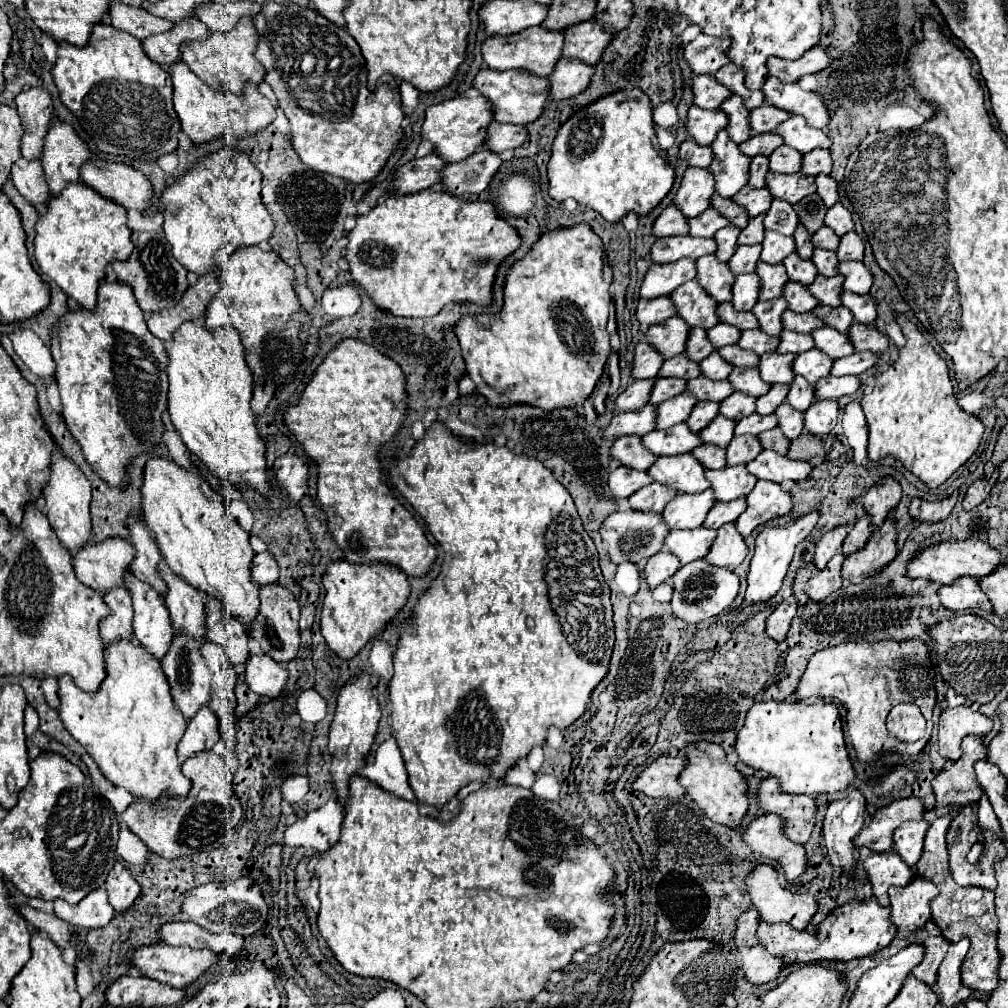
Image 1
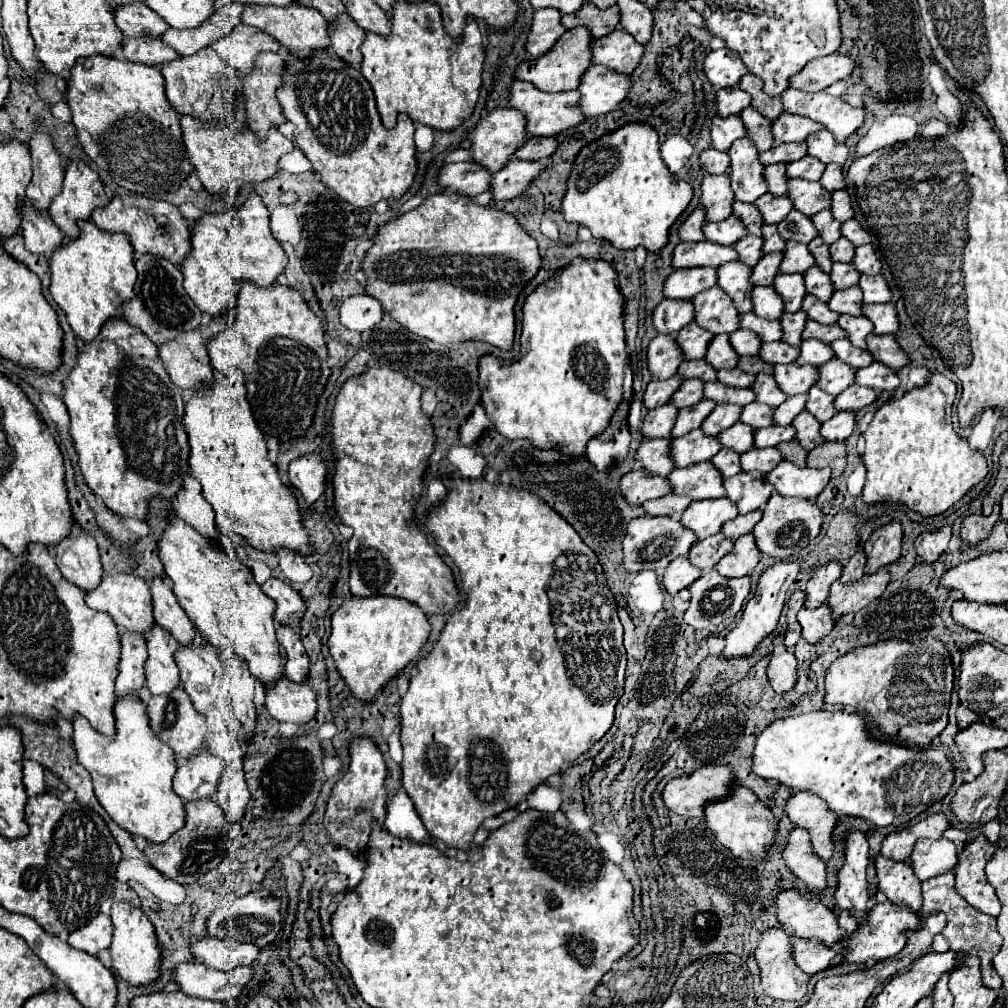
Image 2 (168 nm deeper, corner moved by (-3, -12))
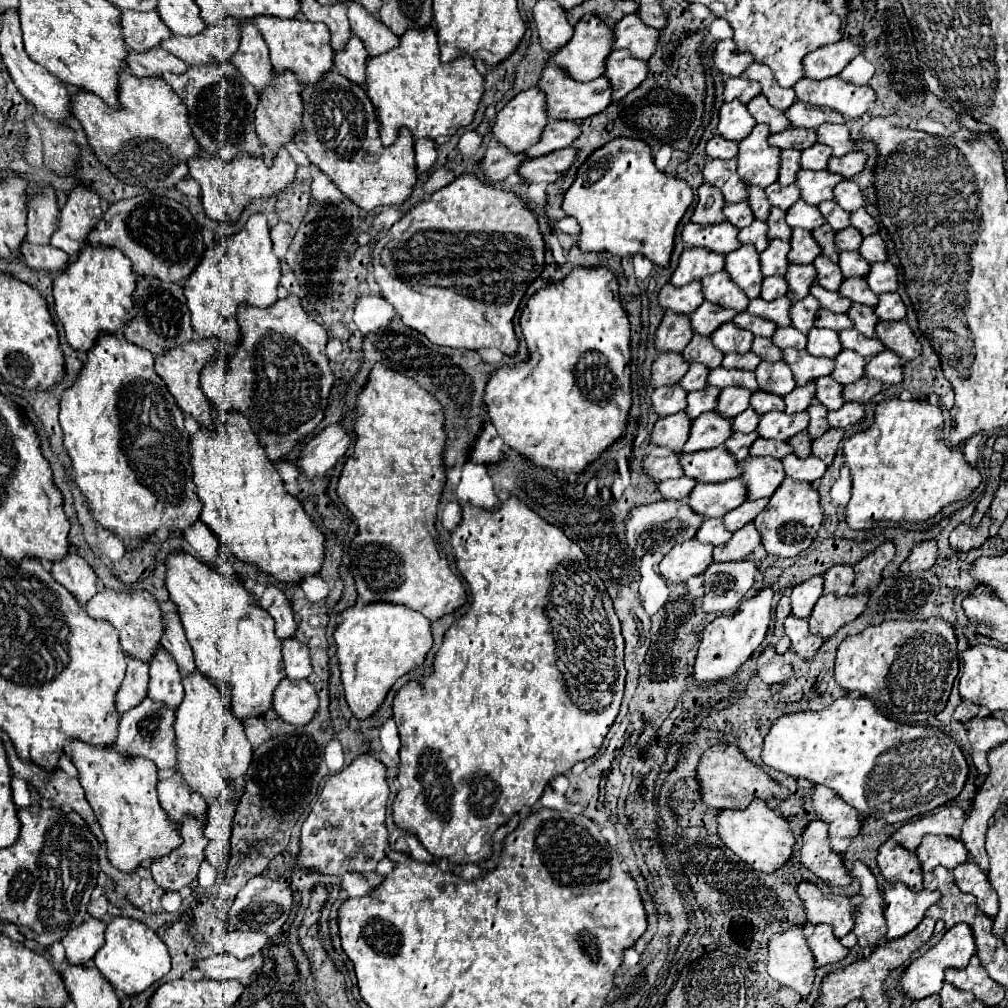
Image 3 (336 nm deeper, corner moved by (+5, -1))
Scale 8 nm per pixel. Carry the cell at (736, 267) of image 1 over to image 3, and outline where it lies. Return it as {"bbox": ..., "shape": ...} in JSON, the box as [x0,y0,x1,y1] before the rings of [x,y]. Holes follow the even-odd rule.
{"bbox":[760,239,788,277],"shape":[[[772,239],[768,247],[760,253],[760,269],[764,277],[784,275],[788,269],[788,243],[780,239]]]}

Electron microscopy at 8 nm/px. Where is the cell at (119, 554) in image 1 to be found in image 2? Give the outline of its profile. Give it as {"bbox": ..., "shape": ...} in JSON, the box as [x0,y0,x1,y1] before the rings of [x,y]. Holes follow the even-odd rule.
{"bbox":[86,574,154,636],"shape":[[[106,574],[102,584],[86,594],[86,604],[92,610],[110,614],[122,632],[138,632],[146,636],[146,632],[154,626],[150,588],[142,578],[136,578],[132,574]]]}

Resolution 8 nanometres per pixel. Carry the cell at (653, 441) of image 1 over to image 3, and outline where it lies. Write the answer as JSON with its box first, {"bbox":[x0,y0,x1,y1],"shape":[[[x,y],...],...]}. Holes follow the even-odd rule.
{"bbox":[682,413,730,453],"shape":[[[702,413],[692,419],[690,437],[682,447],[682,453],[694,453],[700,449],[712,449],[722,445],[730,437],[730,419],[720,417],[718,413]]]}

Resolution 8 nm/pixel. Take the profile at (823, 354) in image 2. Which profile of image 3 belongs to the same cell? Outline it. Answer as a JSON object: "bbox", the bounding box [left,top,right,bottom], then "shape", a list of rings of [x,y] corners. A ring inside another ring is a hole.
{"bbox":[806,327,842,357],"shape":[[[818,327],[810,329],[808,345],[806,345],[806,351],[810,355],[834,357],[836,353],[840,353],[840,349],[842,349],[842,345],[840,345],[840,339],[838,339],[836,331],[832,331],[832,329],[818,329]]]}

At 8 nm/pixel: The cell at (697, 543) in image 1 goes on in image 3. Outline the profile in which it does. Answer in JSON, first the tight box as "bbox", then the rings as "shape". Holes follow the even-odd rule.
{"bbox":[696,519,732,545],"shape":[[[706,519],[696,533],[696,541],[710,543],[710,545],[722,545],[730,537],[732,537],[732,533],[728,529],[724,529],[724,523],[720,519]]]}

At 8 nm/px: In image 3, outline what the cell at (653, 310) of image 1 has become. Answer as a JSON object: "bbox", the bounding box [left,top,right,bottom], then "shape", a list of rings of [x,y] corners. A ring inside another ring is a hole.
{"bbox":[658,281,704,315],"shape":[[[692,281],[684,287],[672,287],[670,283],[664,285],[658,293],[658,303],[662,309],[672,309],[674,313],[688,315],[704,301],[700,293],[700,281]]]}

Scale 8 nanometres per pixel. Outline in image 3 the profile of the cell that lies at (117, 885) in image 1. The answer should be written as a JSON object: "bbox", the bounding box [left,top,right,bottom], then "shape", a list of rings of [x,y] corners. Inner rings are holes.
{"bbox":[94,915,170,995],"shape":[[[118,915],[110,921],[106,929],[106,941],[96,953],[94,963],[100,973],[112,983],[112,987],[118,993],[126,995],[136,995],[144,991],[170,971],[170,955],[166,943],[148,925],[126,915]]]}

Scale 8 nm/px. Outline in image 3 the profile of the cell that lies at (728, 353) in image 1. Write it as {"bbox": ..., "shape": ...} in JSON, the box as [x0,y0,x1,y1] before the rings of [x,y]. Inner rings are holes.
{"bbox":[752,337,780,361],"shape":[[[754,337],[752,341],[752,353],[756,353],[762,361],[780,361],[780,349],[776,349],[776,345],[770,341],[770,339],[764,339],[764,337]]]}

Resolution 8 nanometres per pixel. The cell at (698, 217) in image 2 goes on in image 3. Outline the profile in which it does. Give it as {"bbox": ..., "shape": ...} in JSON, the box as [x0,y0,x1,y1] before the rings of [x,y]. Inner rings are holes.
{"bbox":[692,185,724,225],"shape":[[[700,185],[698,189],[698,201],[692,213],[692,223],[700,223],[700,225],[712,225],[712,223],[720,223],[724,221],[724,215],[720,215],[720,209],[724,207],[724,197],[720,195],[718,189],[714,189],[712,185]]]}

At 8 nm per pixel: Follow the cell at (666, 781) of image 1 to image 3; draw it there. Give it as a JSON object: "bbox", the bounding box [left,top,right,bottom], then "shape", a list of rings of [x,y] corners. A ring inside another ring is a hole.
{"bbox":[696,745,788,809],"shape":[[[718,745],[718,751],[706,751],[696,769],[698,791],[704,804],[711,808],[745,809],[754,799],[784,799],[788,791],[782,789],[774,779],[770,779],[762,769],[752,765],[736,747]]]}

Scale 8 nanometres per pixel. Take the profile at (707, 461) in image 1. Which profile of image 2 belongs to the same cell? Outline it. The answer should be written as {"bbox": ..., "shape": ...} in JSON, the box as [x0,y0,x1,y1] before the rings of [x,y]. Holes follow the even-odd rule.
{"bbox":[712,448,742,478],"shape":[[[722,448],[714,458],[712,458],[714,466],[718,466],[718,470],[722,472],[724,478],[730,478],[730,476],[736,476],[742,468],[740,468],[740,454],[738,452],[732,452],[728,448]]]}

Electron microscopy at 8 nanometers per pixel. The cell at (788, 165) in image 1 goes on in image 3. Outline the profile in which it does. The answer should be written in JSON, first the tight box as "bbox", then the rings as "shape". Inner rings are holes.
{"bbox":[800,145,830,169],"shape":[[[812,145],[808,149],[802,151],[802,157],[800,157],[800,165],[802,169],[826,169],[826,163],[828,163],[828,157],[830,157],[830,149],[826,145]]]}

